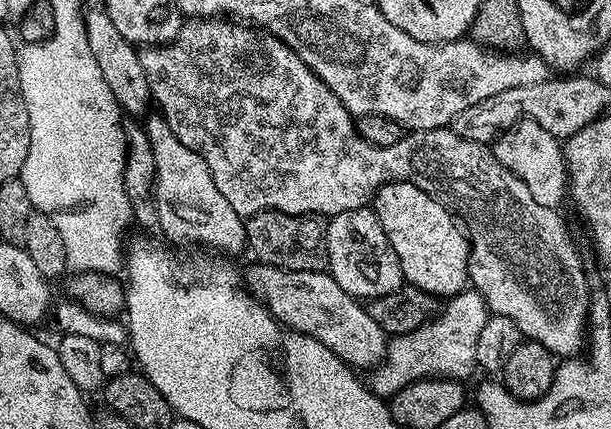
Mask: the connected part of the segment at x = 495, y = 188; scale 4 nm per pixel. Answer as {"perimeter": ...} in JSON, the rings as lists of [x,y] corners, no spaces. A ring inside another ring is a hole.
{"perimeter":[[[209,18],[190,19],[188,22],[182,23],[181,33],[171,43],[164,46],[146,47],[140,53],[140,57],[143,70],[146,71],[152,103],[154,105],[157,103],[161,107],[158,108],[160,115],[164,116],[167,126],[171,126],[175,138],[179,138],[179,142],[183,142],[183,146],[195,150],[195,154],[199,154],[199,158],[203,158],[203,162],[207,162],[207,170],[211,170],[211,178],[215,178],[215,186],[219,186],[219,194],[223,194],[223,198],[227,198],[231,210],[235,210],[243,218],[267,210],[279,210],[296,216],[314,215],[332,218],[347,210],[366,207],[384,184],[389,184],[392,180],[405,180],[408,184],[419,186],[419,190],[423,190],[431,198],[435,198],[467,225],[469,284],[484,298],[485,305],[489,307],[492,315],[511,318],[511,322],[515,322],[519,326],[524,339],[534,340],[547,346],[547,350],[552,352],[554,357],[573,358],[580,353],[577,352],[580,348],[582,351],[587,340],[587,321],[591,295],[589,296],[589,284],[585,281],[585,268],[581,265],[581,256],[577,253],[576,246],[573,245],[573,236],[569,233],[564,218],[560,216],[560,211],[557,208],[539,206],[539,202],[535,202],[535,198],[531,198],[531,190],[527,190],[527,186],[523,186],[520,178],[511,170],[507,170],[507,166],[503,166],[499,162],[499,158],[495,158],[489,144],[480,144],[474,140],[463,138],[449,126],[436,128],[430,132],[409,132],[399,142],[395,142],[393,146],[379,146],[367,142],[357,133],[353,113],[348,112],[343,106],[343,102],[339,102],[339,98],[335,98],[335,94],[329,87],[301,61],[299,54],[292,52],[282,40],[277,40],[268,34],[262,34],[258,29],[240,22],[214,22]]]}

